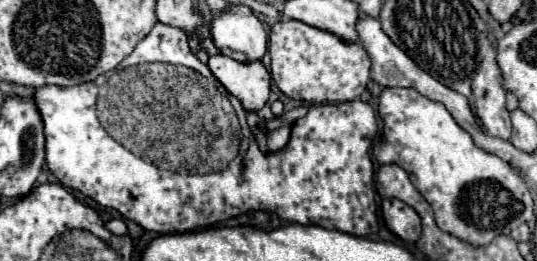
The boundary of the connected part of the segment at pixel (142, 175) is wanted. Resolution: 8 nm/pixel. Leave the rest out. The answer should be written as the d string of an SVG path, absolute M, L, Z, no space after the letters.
M156 22L150 34L138 42L133 52L106 76L98 76L92 82L70 88L42 86L36 90L34 100L40 108L46 132L46 164L66 188L80 190L100 206L114 208L124 218L140 224L144 230L158 234L202 230L250 210L276 212L278 218L286 222L316 224L354 236L370 236L378 232L370 146L380 128L376 122L376 112L368 102L352 100L338 104L314 104L308 108L304 118L292 124L290 142L282 150L266 154L258 148L256 140L252 140L244 154L242 166L226 170L240 152L240 124L246 126L246 112L242 104L232 98L232 108L226 94L228 92L212 76L208 66L192 54L186 34L180 28Z

